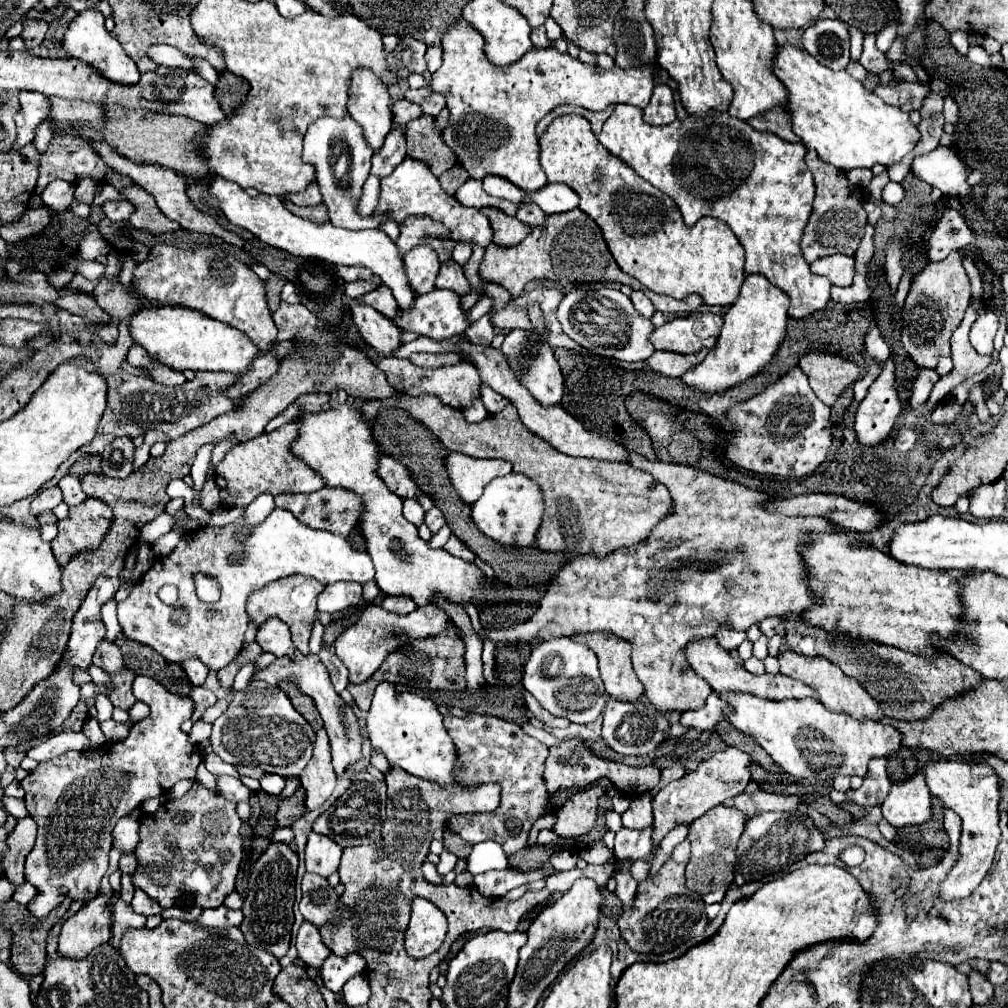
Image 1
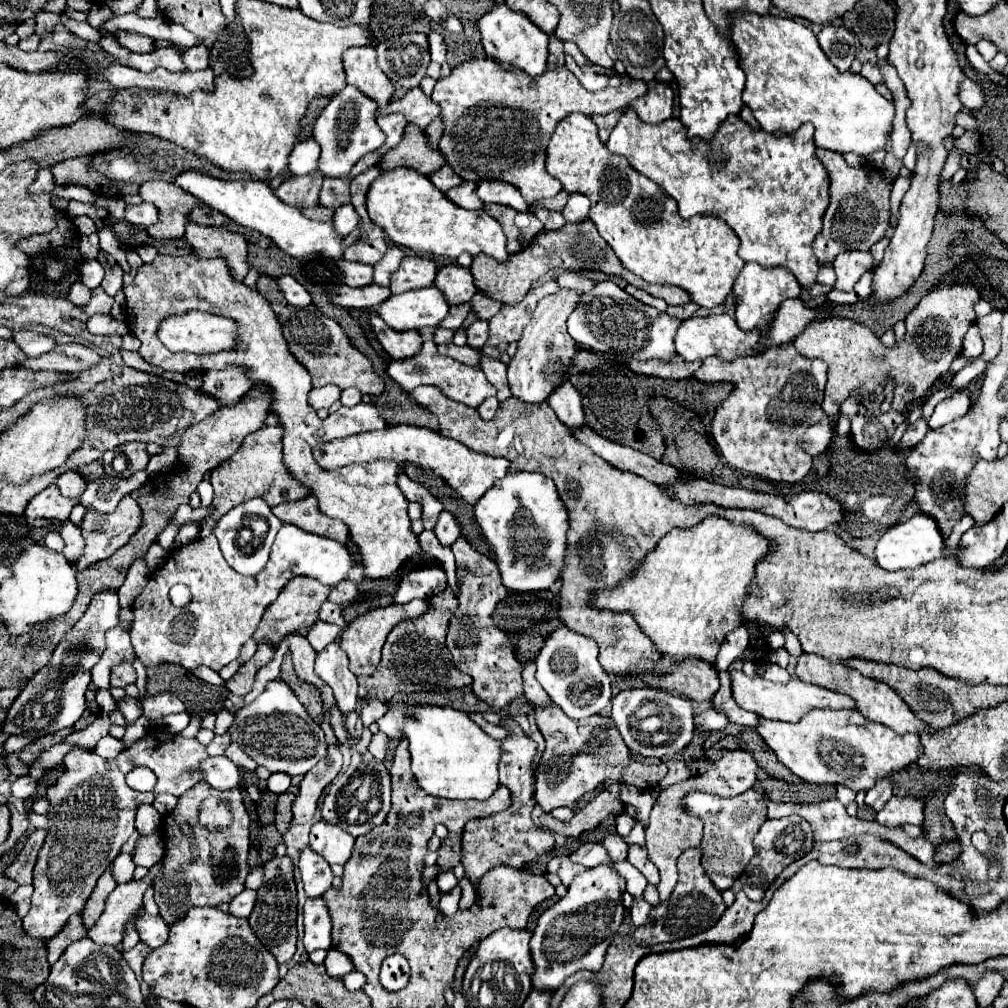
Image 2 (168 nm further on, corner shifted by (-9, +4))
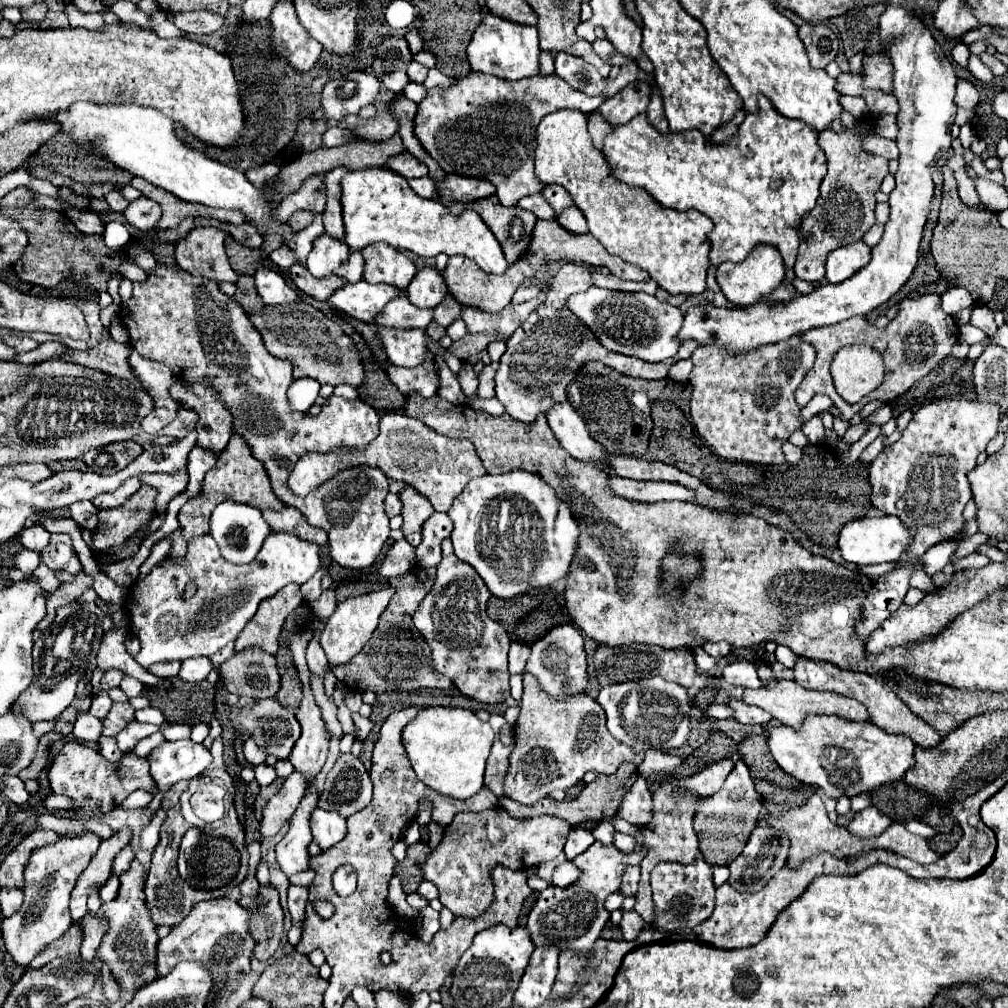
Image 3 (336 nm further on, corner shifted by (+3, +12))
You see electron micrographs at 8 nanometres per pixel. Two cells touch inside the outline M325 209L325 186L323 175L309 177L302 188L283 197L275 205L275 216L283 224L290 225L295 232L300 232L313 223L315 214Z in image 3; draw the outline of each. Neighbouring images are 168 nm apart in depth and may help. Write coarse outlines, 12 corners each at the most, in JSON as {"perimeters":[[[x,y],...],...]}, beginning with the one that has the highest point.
{"perimeters":[[[323,175],[309,177],[302,188],[275,205],[278,221],[305,209],[325,209]],[[299,209],[287,222],[295,232],[313,223],[315,214]]]}

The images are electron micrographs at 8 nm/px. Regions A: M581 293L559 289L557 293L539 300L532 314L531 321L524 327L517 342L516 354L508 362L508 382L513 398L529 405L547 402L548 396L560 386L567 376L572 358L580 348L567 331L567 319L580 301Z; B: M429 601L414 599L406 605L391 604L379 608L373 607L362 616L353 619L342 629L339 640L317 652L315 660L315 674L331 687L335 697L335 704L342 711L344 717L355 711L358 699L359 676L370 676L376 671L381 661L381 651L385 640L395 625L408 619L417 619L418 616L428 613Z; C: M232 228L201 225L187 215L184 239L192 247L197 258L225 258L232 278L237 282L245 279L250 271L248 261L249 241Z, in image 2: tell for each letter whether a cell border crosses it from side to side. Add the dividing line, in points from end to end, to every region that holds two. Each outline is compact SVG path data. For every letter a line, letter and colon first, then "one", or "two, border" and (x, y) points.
A: one
B: two, border (338, 641), (339, 646), (347, 657), (349, 670), (356, 678)
C: one

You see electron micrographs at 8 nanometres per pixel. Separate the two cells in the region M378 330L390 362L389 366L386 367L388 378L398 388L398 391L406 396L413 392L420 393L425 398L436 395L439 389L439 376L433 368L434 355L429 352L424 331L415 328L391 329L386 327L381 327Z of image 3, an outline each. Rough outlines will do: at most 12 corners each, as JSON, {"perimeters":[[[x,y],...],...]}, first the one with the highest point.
{"perimeters":[[[381,327],[391,364],[416,367],[429,353],[422,329]],[[433,353],[416,367],[386,367],[388,378],[406,396],[431,398],[439,389]]]}

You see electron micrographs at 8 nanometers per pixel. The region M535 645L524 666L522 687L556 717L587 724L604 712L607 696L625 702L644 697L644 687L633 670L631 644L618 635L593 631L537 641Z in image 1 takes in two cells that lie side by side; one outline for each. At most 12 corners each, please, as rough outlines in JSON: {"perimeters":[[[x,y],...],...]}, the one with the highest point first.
{"perimeters":[[[604,631],[571,639],[595,653],[607,696],[644,697],[631,644]],[[537,641],[524,690],[556,717],[594,722],[607,698],[595,653]]]}

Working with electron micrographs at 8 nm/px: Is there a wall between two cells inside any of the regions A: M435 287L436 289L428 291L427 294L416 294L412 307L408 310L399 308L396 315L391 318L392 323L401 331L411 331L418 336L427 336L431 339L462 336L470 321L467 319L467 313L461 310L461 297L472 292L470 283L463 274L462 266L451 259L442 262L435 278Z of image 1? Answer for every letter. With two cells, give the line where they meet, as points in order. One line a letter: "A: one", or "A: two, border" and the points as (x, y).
A: two, border (436, 289), (449, 289), (460, 297)

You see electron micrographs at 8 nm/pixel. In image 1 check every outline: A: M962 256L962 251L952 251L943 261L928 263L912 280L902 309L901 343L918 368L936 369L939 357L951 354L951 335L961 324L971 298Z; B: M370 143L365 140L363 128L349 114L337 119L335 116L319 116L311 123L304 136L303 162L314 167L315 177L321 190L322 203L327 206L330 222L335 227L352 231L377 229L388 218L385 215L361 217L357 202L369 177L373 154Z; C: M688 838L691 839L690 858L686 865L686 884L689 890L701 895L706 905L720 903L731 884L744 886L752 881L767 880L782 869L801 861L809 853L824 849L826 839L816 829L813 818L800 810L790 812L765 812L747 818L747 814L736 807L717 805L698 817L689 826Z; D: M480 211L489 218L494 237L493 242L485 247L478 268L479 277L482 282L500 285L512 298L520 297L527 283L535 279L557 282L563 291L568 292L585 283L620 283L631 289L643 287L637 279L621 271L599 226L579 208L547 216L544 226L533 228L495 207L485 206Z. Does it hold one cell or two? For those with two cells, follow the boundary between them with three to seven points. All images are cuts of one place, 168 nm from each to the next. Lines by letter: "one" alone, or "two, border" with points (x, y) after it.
A: one
B: one
C: two, border (748, 818), (738, 838), (735, 850), (734, 882)
D: two, border (532, 228), (525, 238), (512, 246), (498, 246), (492, 242)

